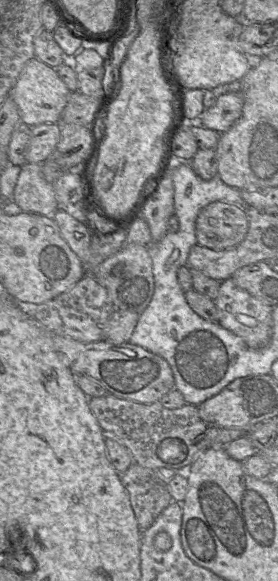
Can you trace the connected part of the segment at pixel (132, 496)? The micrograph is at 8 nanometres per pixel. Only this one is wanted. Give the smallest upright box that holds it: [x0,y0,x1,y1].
[120,462,174,532]

